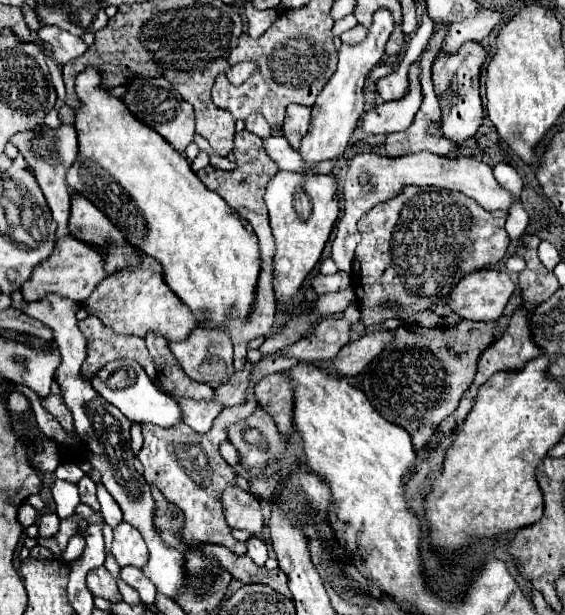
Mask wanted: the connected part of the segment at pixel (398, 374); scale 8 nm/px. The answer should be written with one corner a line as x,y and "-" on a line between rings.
472,320
434,328
402,324
394,334
394,342
368,364
362,390
382,418
410,432
412,446
418,452
436,426
458,408
462,394
470,388
480,354
494,342
494,324

